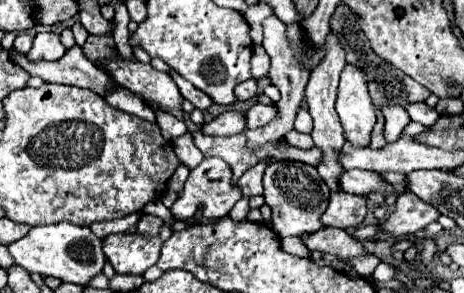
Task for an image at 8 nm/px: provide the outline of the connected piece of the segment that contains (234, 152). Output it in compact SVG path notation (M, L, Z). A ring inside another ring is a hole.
M197 130L191 136L193 136L195 146L203 152L205 158L211 158L211 156L223 158L229 164L229 168L233 170L235 178L239 178L247 168L251 168L253 164L257 164L269 156L269 152L265 148L261 148L261 152L257 152L257 156L249 156L249 152L245 152L245 136L243 134L207 136L201 130Z

